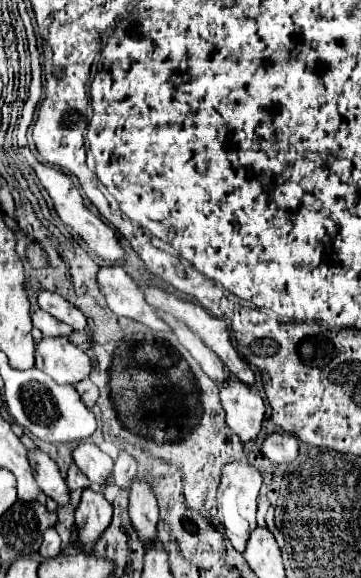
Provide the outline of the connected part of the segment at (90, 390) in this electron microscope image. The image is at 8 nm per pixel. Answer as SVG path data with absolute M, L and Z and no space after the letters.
M83 379L81 383L77 383L77 385L75 385L75 389L77 389L77 393L79 393L79 395L81 395L81 399L83 399L83 403L85 403L89 409L97 403L99 389L97 389L89 379Z

